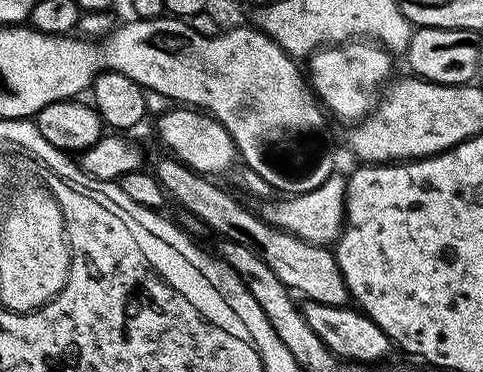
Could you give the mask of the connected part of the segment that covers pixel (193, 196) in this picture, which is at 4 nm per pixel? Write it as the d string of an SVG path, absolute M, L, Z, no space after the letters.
M175 157L167 158L157 161L154 174L162 185L165 196L169 200L174 199L183 208L183 212L195 216L201 224L205 223L213 231L213 236L238 241L238 245L243 245L262 257L262 261L270 265L270 270L278 276L282 285L288 287L289 292L310 301L318 301L322 305L349 306L348 286L338 269L336 252L331 246L308 243L294 233L273 227L271 223L260 218L255 210L247 211L230 192L223 191L216 184L219 182L198 171L191 171Z

